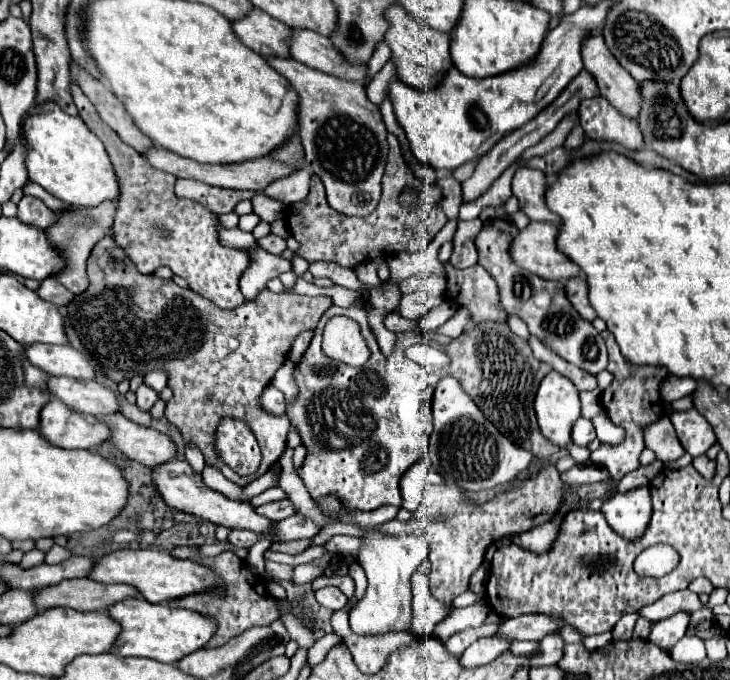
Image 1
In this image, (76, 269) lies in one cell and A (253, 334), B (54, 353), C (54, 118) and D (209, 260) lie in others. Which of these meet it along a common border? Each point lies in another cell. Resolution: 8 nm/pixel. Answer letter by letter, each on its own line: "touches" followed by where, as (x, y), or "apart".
A: touches (86, 264)
B: apart
C: touches (93, 207)
D: touches (114, 217)

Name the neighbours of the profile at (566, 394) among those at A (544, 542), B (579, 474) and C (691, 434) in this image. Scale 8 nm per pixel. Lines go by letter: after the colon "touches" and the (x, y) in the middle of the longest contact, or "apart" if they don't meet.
A: apart
B: apart
C: apart

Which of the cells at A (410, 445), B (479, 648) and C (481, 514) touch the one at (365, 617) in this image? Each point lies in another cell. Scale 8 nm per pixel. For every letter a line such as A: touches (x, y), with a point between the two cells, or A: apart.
A: touches (353, 508)
B: apart
C: touches (427, 543)

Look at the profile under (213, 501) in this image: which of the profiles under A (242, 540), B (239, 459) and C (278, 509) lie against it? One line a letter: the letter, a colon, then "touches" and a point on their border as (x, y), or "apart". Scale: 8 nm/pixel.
A: touches (248, 530)
B: apart
C: touches (263, 515)

